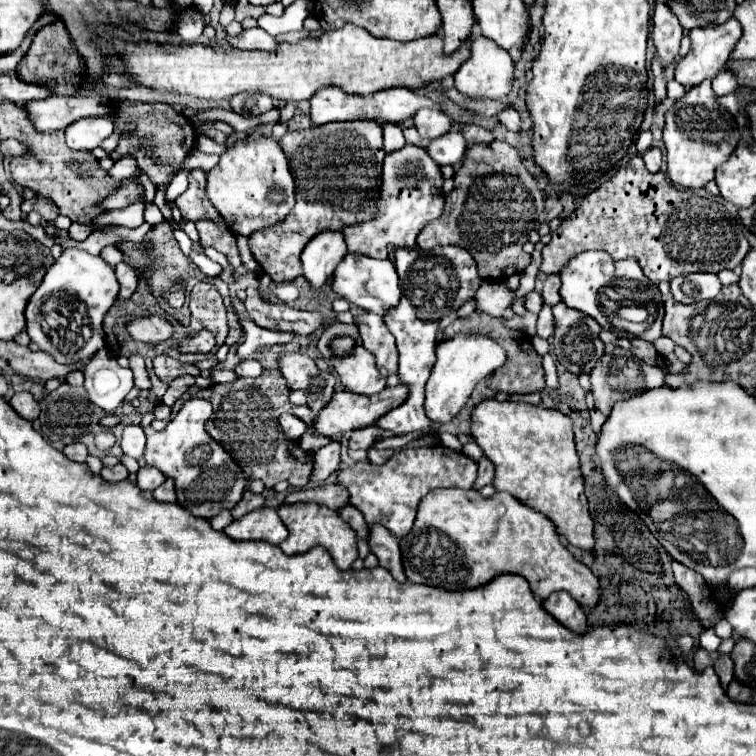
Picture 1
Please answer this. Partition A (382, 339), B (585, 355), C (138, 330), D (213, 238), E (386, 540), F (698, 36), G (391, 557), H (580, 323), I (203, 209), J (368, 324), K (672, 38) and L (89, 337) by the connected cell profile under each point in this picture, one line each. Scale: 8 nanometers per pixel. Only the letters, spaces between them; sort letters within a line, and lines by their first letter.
A J
B H
C
D
E G
F
I
K
L

